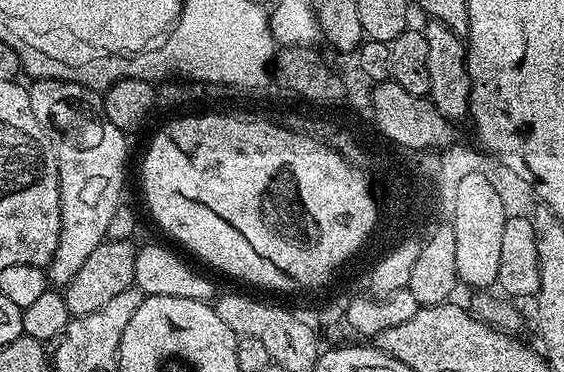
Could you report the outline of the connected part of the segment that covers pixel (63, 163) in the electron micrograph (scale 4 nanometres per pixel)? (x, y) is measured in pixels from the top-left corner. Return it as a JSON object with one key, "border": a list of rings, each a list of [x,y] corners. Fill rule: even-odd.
{"border":[[[40,78],[28,86],[30,103],[40,128],[50,141],[58,162],[60,192],[60,240],[48,267],[48,278],[55,287],[65,288],[80,272],[80,267],[100,243],[107,241],[112,212],[123,201],[122,185],[126,182],[127,135],[104,112],[99,91],[80,83]]]}

